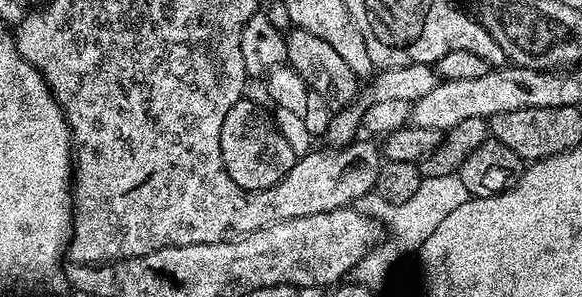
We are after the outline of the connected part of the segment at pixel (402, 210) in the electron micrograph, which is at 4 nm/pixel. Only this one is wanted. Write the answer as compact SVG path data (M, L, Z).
M459 175L446 176L445 178L423 178L421 186L417 186L417 194L400 204L388 204L382 196L372 194L366 197L365 207L366 215L387 224L391 227L391 240L395 243L395 248L399 252L407 252L418 249L420 244L445 222L446 216L453 214L457 206L461 206L468 200L467 191L461 182Z

